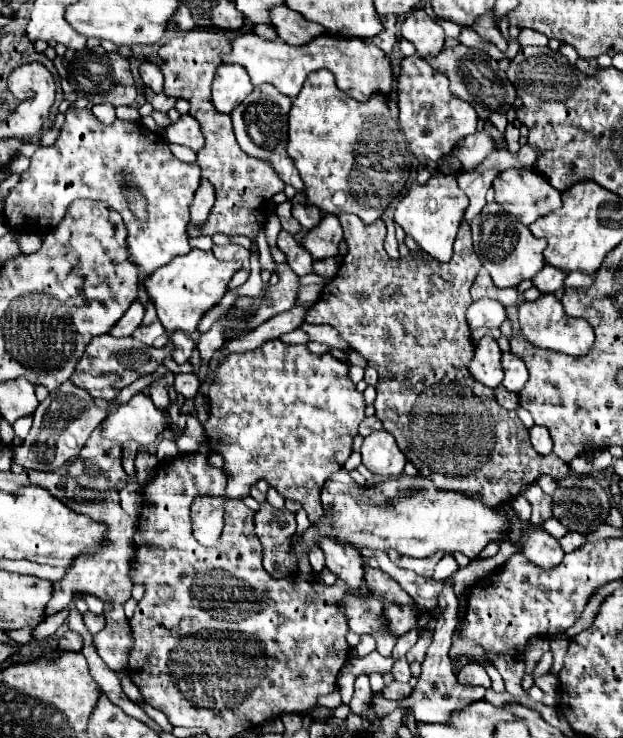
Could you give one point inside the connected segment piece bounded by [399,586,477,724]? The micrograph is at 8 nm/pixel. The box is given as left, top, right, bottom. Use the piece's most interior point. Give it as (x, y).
(437, 695)

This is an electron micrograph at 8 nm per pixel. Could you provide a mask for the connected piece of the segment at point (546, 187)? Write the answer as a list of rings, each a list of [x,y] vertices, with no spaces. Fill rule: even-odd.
[[[505,170],[503,174],[499,174],[493,180],[493,190],[495,190],[495,202],[507,214],[515,216],[525,226],[529,226],[537,218],[557,210],[559,204],[561,204],[561,192],[551,188],[551,184],[547,184],[547,180],[533,170]]]

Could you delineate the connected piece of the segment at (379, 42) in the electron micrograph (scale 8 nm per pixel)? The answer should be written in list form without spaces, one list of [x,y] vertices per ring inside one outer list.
[[[383,16],[383,32],[379,36],[373,36],[369,42],[381,48],[385,54],[391,54],[393,46],[397,44],[397,30],[395,30],[395,16]]]

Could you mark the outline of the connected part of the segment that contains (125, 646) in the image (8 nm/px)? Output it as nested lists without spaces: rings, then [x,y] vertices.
[[[109,610],[105,614],[107,626],[99,632],[99,636],[93,636],[97,654],[103,658],[103,662],[111,668],[111,670],[127,670],[127,656],[131,650],[131,630],[127,628],[127,616],[123,614],[123,610]]]

